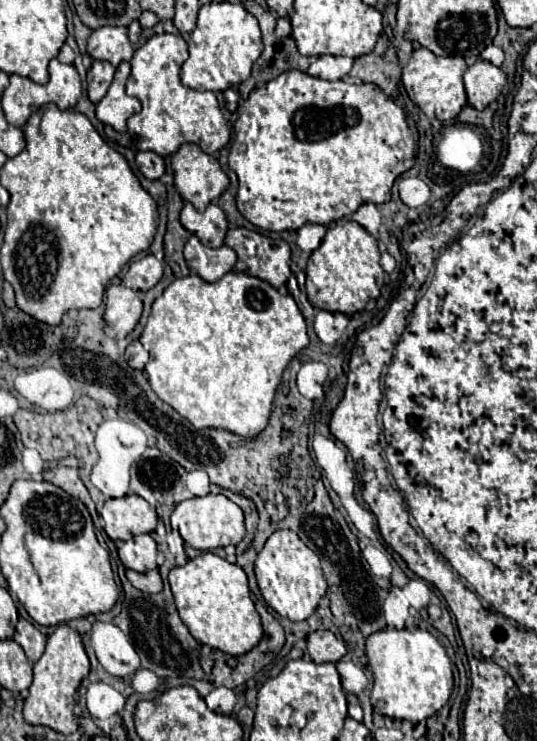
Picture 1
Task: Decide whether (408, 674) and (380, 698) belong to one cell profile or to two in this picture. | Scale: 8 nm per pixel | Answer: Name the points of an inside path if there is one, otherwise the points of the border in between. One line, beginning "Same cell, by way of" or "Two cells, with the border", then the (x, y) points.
Same cell, by way of (394, 684)

